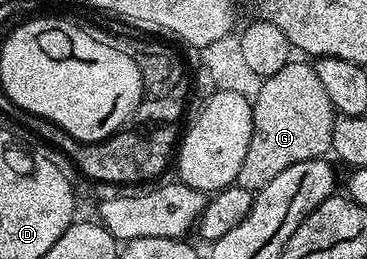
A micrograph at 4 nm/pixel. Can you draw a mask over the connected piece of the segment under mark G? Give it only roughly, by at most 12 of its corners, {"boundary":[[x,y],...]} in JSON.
{"boundary":[[316,68],[258,84],[235,182],[262,189],[330,152],[335,110]]}

